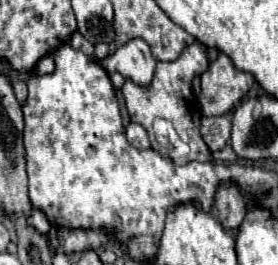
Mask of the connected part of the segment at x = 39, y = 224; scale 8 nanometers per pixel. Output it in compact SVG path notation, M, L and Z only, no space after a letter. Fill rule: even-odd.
M31 210L31 218L27 218L27 222L31 222L31 228L35 228L39 234L47 234L51 224L47 220L47 216L41 210Z

